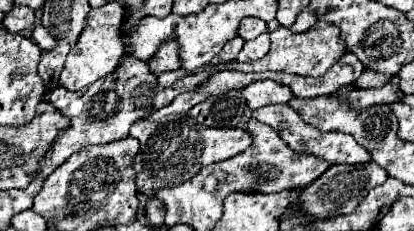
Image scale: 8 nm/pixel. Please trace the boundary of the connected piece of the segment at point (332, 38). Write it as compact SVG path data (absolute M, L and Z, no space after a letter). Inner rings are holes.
M317 21L311 29L307 29L303 33L293 33L291 29L277 27L271 31L271 49L269 49L269 55L265 55L265 59L261 59L259 63L233 61L231 69L237 69L237 71L287 71L287 73L317 77L317 75L323 75L329 67L333 67L333 63L337 63L347 53L347 47L339 37L341 37L341 31L333 23L327 23L327 21Z

